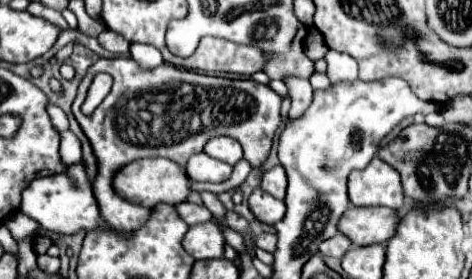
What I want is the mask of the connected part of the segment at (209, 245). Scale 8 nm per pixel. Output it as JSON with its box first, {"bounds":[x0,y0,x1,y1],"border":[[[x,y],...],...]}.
{"bounds":[183,222,225,258],"border":[[[203,222],[189,228],[189,232],[183,238],[183,248],[195,258],[221,258],[225,248],[223,230],[215,222]]]}

